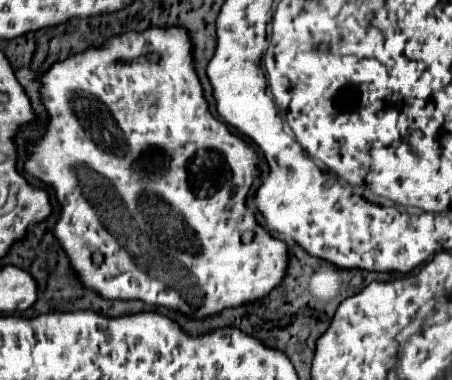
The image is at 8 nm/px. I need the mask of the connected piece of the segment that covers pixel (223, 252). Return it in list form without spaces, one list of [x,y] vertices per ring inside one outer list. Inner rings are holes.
[[[151,28],[151,30],[145,30],[145,32],[141,32],[141,34],[129,32],[129,34],[111,38],[103,48],[91,48],[91,50],[87,50],[87,52],[81,52],[81,54],[77,54],[77,56],[71,56],[71,58],[67,58],[67,60],[63,60],[63,62],[53,64],[53,68],[41,78],[41,86],[43,86],[43,98],[45,98],[45,106],[47,106],[47,110],[49,110],[51,120],[49,120],[49,130],[47,130],[47,134],[45,134],[41,140],[31,142],[31,148],[29,148],[29,150],[31,150],[31,162],[25,162],[25,170],[27,170],[29,174],[33,174],[35,178],[41,178],[45,184],[49,184],[49,186],[55,188],[57,200],[59,200],[61,206],[63,206],[63,214],[59,216],[59,222],[55,224],[55,236],[57,236],[57,240],[63,244],[63,250],[67,252],[67,256],[69,256],[69,260],[71,260],[71,266],[73,266],[73,270],[79,274],[79,280],[83,282],[83,286],[87,286],[87,288],[91,288],[91,290],[97,290],[103,298],[109,298],[109,300],[133,300],[133,298],[135,298],[135,300],[143,300],[143,302],[147,302],[147,304],[161,304],[161,306],[165,306],[165,308],[175,308],[175,310],[179,310],[179,312],[183,312],[183,314],[187,314],[187,316],[193,316],[193,318],[205,318],[205,316],[211,316],[211,314],[221,312],[221,310],[225,310],[225,308],[237,308],[239,304],[247,304],[247,302],[251,302],[251,300],[259,300],[259,298],[263,298],[265,294],[269,294],[275,286],[279,286],[279,280],[283,280],[283,268],[287,268],[287,246],[285,246],[283,242],[271,238],[269,232],[267,232],[263,226],[257,224],[255,216],[253,216],[251,210],[245,206],[245,196],[247,196],[247,192],[249,192],[253,180],[255,180],[257,174],[259,174],[259,172],[257,172],[257,154],[255,154],[239,136],[231,134],[229,128],[227,128],[221,120],[217,120],[217,118],[211,116],[211,112],[209,112],[209,108],[207,108],[207,102],[205,102],[205,98],[203,98],[203,92],[201,92],[201,82],[199,82],[199,78],[197,78],[197,74],[195,74],[195,68],[193,68],[191,42],[189,42],[189,36],[187,36],[187,32],[185,32],[183,28],[169,28],[169,30],[165,30],[165,28]],[[97,250],[101,252],[103,258],[97,258],[97,260],[95,260],[95,252],[97,252]]]

